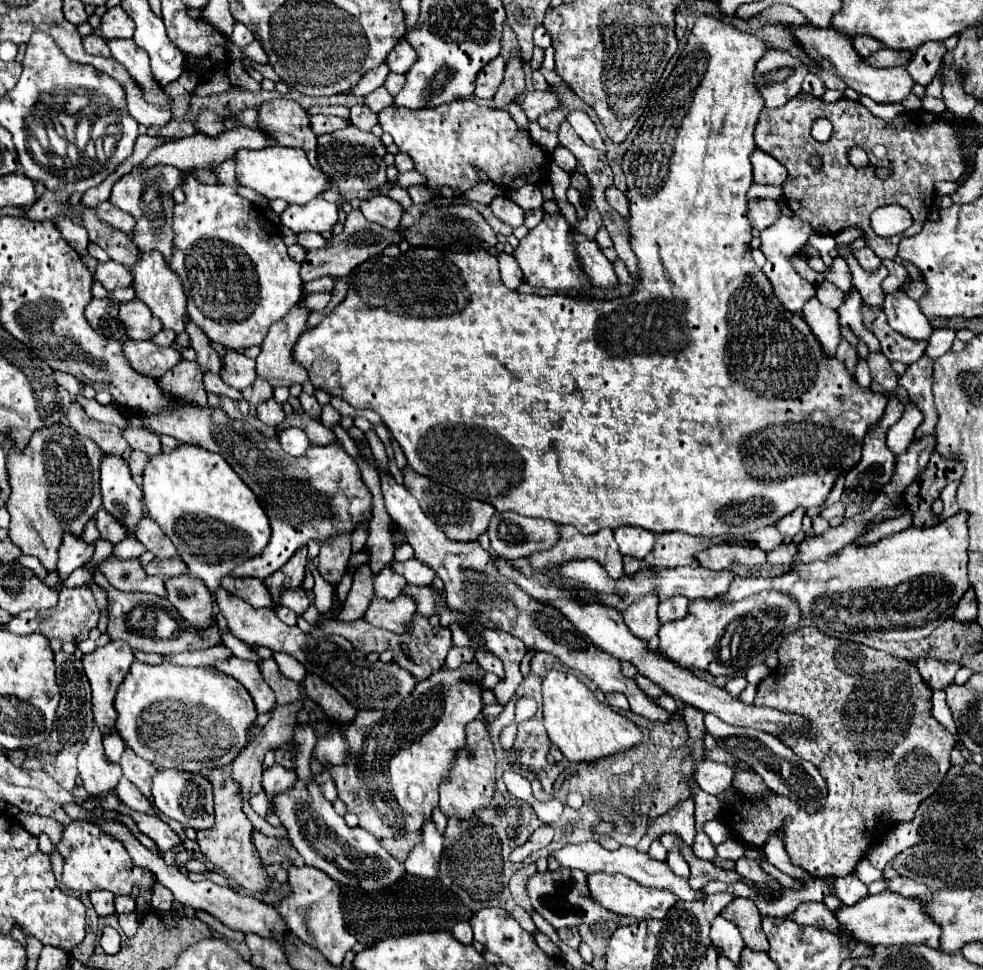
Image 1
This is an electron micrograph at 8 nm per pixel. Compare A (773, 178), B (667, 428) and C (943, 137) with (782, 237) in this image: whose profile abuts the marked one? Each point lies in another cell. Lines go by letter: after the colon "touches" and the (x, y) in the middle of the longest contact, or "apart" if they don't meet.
A: apart
B: touches (782, 304)
C: touches (804, 221)

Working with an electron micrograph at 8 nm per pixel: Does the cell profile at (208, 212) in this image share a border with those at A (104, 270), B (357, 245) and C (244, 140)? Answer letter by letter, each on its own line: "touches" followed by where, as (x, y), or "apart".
A: apart
B: touches (299, 274)
C: touches (222, 162)

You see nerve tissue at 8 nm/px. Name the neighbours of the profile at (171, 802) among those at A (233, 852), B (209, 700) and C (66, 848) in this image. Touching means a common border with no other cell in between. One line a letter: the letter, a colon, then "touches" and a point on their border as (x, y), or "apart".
A: touches (212, 804)
B: touches (182, 770)
C: apart

